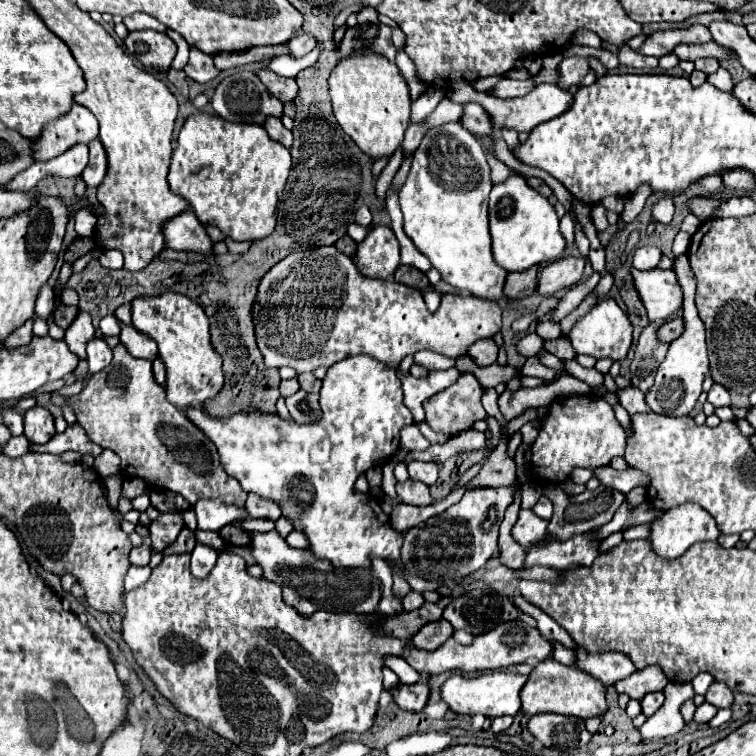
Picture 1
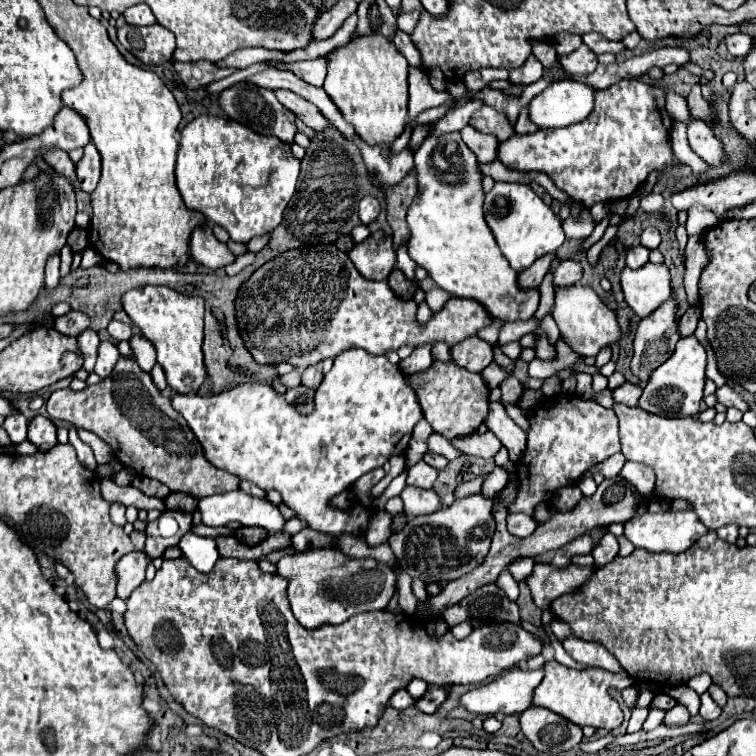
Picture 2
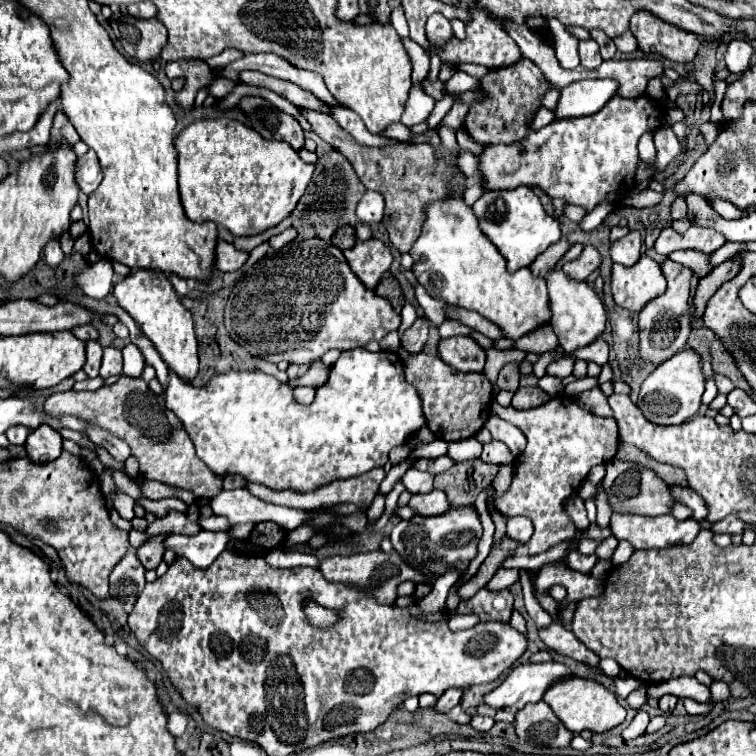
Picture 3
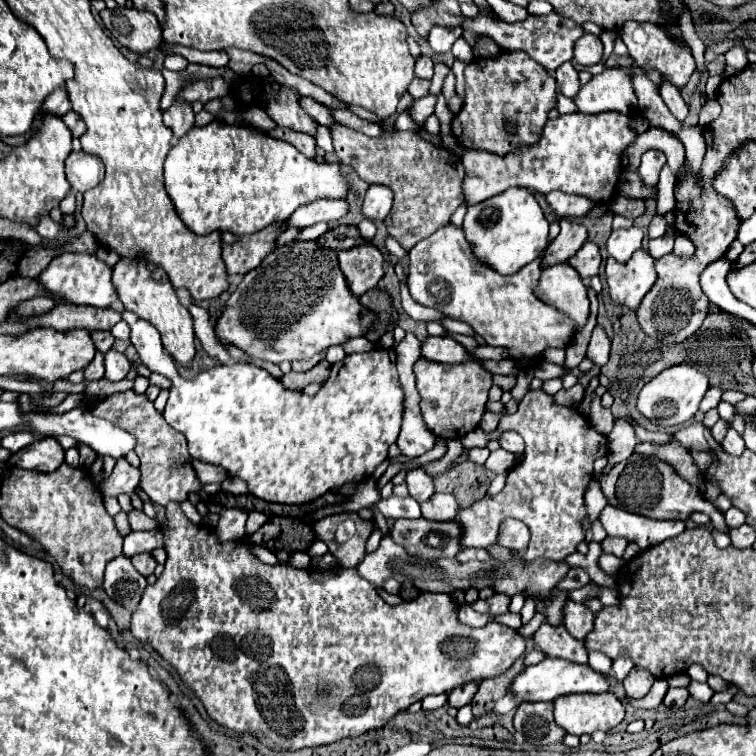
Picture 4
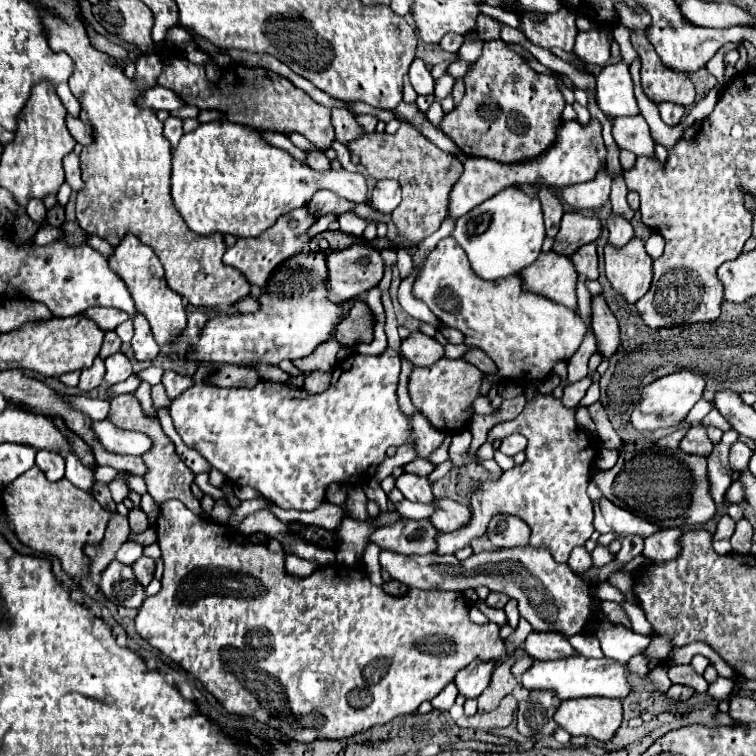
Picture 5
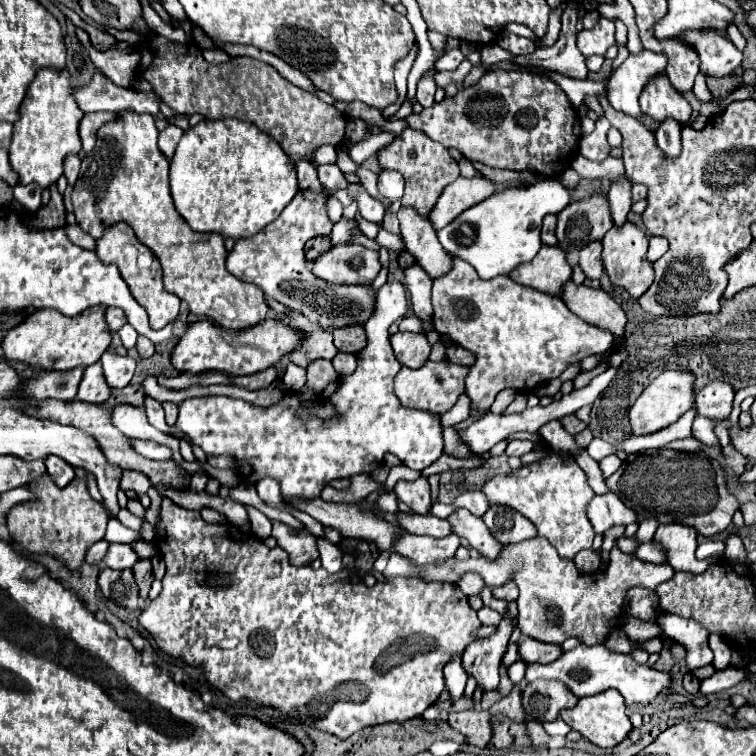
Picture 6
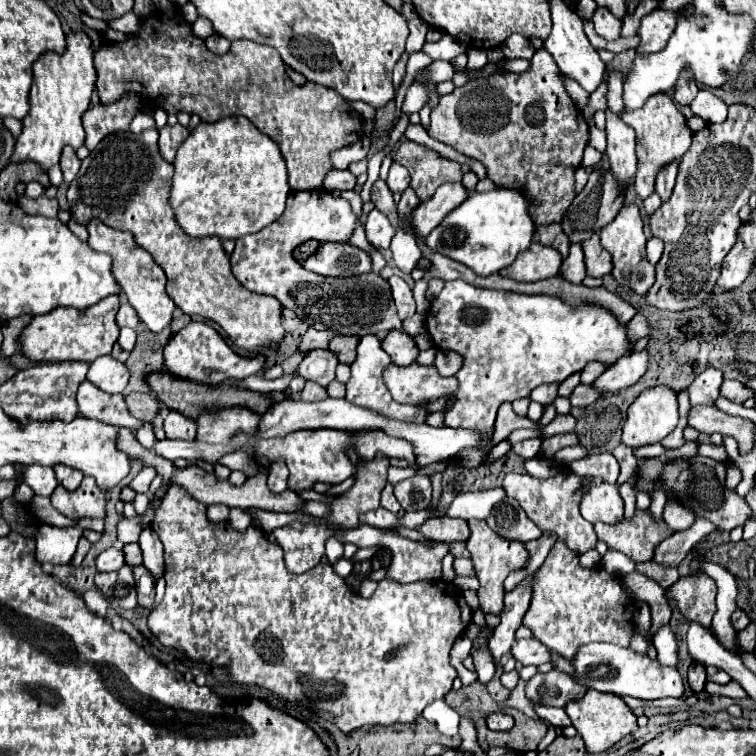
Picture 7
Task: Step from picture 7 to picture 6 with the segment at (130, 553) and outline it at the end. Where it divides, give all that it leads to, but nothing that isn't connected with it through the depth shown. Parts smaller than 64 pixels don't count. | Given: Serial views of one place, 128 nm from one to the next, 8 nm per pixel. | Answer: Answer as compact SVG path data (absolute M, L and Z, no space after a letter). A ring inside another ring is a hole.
M136 540L130 544L134 548L134 552L138 554L138 558L152 558L158 550L154 542L144 542L144 540Z

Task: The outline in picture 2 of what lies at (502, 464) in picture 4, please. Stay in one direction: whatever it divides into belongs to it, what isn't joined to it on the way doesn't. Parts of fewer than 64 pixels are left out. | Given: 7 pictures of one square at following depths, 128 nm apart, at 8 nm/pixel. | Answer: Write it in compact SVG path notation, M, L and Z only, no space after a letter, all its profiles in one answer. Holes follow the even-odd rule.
M486 432L482 436L472 434L472 436L454 438L452 444L466 454L474 454L474 456L482 456L482 458L494 458L498 454L498 450L502 448L500 440L492 432Z

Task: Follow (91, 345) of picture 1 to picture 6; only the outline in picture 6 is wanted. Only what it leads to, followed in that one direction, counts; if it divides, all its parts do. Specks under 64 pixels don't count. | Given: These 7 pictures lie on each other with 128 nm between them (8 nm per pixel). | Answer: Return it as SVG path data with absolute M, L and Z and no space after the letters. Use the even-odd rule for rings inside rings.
M104 352L100 362L102 362L106 384L110 388L124 388L124 386L130 384L134 368L136 368L136 362L132 358L118 356L118 354L112 354L112 352Z

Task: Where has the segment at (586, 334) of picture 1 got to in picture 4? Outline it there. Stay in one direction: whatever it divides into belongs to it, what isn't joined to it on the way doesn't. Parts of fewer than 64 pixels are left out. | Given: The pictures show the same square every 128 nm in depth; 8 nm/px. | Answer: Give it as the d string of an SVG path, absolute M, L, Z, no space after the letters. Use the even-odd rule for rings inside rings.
M568 262L544 268L534 292L542 302L568 314L578 324L578 330L588 322L590 300L586 286L582 284L580 274Z

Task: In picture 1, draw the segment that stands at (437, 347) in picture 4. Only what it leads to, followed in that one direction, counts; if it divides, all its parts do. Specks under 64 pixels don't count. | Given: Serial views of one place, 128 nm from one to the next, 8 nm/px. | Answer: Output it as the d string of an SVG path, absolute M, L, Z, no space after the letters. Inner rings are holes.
M492 338L476 340L476 344L472 344L472 348L468 348L466 354L474 360L476 366L490 366L498 358L498 346L494 344Z

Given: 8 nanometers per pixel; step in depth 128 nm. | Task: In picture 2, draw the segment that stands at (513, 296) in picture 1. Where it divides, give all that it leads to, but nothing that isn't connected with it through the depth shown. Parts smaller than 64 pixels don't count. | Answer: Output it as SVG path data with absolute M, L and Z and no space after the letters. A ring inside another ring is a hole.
M554 252L552 256L542 256L540 260L536 260L536 264L532 264L532 266L526 268L524 272L520 272L518 284L520 284L522 288L538 288L540 282L542 282L542 278L544 278L546 272L550 270L554 258L556 258L556 252Z

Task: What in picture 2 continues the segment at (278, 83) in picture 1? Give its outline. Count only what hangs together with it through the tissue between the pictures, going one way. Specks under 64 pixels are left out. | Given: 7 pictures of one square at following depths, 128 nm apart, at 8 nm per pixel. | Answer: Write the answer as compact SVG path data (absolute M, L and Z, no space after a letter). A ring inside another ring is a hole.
M278 90L276 98L282 106L286 106L290 112L294 112L314 132L324 132L328 128L328 120L322 116L322 112L314 104L304 100L302 96L296 96L290 90Z

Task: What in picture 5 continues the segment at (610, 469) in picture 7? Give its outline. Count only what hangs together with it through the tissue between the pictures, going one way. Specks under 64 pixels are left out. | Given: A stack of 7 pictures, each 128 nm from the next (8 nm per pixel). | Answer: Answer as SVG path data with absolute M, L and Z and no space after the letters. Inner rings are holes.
M600 450L598 458L596 458L596 466L600 470L610 470L618 460L618 452L616 450Z

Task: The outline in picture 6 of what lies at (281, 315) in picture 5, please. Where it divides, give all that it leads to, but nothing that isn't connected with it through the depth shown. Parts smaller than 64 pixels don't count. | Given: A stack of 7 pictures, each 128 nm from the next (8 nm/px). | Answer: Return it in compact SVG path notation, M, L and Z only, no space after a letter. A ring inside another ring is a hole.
M274 318L264 320L254 328L242 332L228 332L224 328L214 326L208 320L200 320L190 324L188 330L182 334L182 338L172 350L170 362L178 372L200 374L206 370L218 370L230 376L250 376L274 366L284 354L292 352L300 344L300 340L300 332L288 328L284 322Z

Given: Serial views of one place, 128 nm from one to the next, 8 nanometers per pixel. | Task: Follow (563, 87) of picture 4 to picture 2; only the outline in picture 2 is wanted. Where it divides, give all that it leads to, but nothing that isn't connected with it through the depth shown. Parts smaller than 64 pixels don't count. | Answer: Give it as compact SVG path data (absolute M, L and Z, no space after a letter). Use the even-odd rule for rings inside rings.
M560 32L560 36L556 40L552 40L552 42L554 42L554 48L556 48L560 58L566 56L566 54L572 54L576 48L582 46L582 38L572 34L572 32Z

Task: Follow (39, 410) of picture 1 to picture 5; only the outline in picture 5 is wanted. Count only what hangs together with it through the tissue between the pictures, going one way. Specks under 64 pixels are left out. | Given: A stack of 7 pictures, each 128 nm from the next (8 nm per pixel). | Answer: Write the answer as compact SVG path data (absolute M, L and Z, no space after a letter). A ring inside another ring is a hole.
M40 450L36 454L36 464L42 468L42 472L46 474L46 478L50 482L56 482L56 480L62 480L64 478L64 458L62 454L56 454L56 452L44 452Z

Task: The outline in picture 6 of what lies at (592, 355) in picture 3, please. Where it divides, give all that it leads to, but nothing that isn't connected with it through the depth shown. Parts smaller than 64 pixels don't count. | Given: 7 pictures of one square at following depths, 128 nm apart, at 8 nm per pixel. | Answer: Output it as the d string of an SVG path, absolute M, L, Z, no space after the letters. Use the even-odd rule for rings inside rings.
M572 280L564 284L564 292L560 294L560 300L568 306L570 312L580 316L582 320L588 320L590 324L596 324L600 328L610 330L616 338L622 338L624 326L626 326L626 314L616 304L608 292L602 288L588 288L588 286L576 286Z

